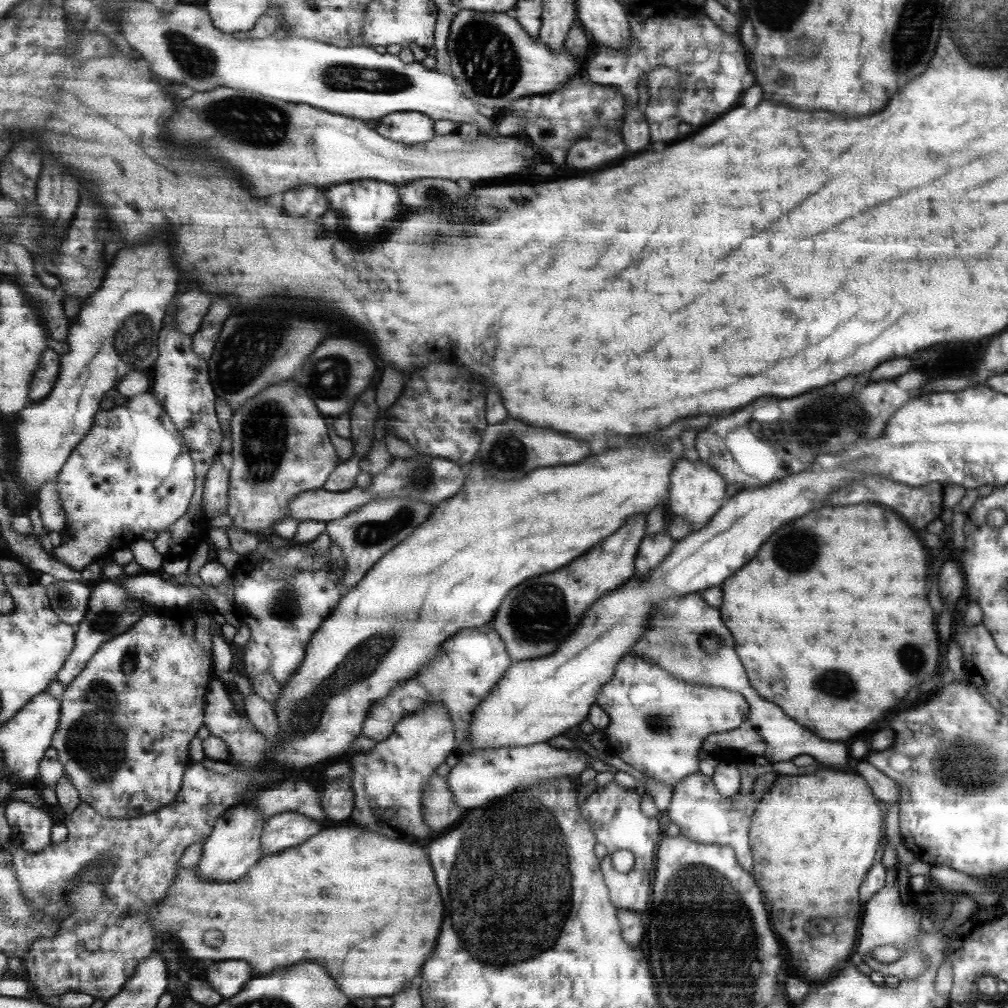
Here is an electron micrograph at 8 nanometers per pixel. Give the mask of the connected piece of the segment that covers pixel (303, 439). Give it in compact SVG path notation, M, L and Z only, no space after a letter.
M295 379L271 385L269 390L262 390L233 412L230 426L234 464L230 469L230 503L227 514L234 525L251 533L275 526L279 521L289 518L291 508L288 504L295 497L326 485L330 474L342 462L335 446L331 444L325 417L314 399L307 394L306 388Z

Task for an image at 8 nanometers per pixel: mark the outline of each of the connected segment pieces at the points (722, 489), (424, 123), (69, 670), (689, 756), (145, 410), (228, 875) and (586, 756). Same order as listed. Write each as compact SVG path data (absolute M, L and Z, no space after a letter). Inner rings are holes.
M699 459L678 460L671 473L670 492L668 494L669 509L691 523L692 530L699 530L723 508L727 500L727 481L719 471Z
M393 112L377 120L375 131L394 142L418 145L433 140L434 118L420 112Z
M106 580L96 584L92 589L89 601L89 612L85 620L77 626L76 645L73 652L67 657L66 665L58 674L58 682L67 686L81 674L89 661L99 652L99 649L112 638L126 633L132 626L146 615L146 601L134 597L125 586L113 580Z
M627 655L618 666L614 679L600 690L598 705L610 716L610 726L603 730L607 738L606 750L622 759L644 776L675 789L677 784L693 774L702 773L699 752L712 735L731 733L749 717L750 707L743 694L721 687L693 684L671 674L660 664L643 657Z
M149 390L138 394L136 397L128 397L124 405L113 406L107 412L103 412L102 415L98 416L91 427L90 433L75 448L56 479L58 480L58 491L61 495L63 510L67 512L66 531L69 540L61 546L53 548L52 553L63 564L80 572L83 568L87 568L91 562L96 562L106 556L113 555L116 551L129 548L134 542L141 539L143 532L147 532L147 530L153 530L156 533L163 532L177 523L179 518L183 518L190 510L191 499L196 491L196 464L195 459L191 456L189 445L179 432L178 426L173 422L171 415L163 408L162 402L159 402L158 395Z
M237 805L231 807L216 822L213 834L203 845L203 861L197 870L209 878L219 882L237 882L249 874L249 870L261 860L262 836L266 825L266 816L257 812L255 807Z
M547 743L511 747L509 750L505 748L479 750L460 756L458 763L451 768L446 778L451 784L451 791L454 792L459 806L479 808L505 794L519 793L523 788L533 786L535 782L547 782L553 778L578 780L583 770L590 768L591 755L596 753L582 752L578 749L573 751L555 749Z

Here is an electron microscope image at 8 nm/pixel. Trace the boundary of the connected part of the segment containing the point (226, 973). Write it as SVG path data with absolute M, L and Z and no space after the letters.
M225 960L209 968L209 982L218 994L223 994L227 999L242 992L251 978L251 966L243 960Z

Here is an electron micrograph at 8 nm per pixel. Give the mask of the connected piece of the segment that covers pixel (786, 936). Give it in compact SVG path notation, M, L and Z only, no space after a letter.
M817 770L811 776L781 776L777 778L769 790L761 796L759 806L754 808L754 812L750 818L749 834L751 834L751 854L755 854L755 878L761 878L763 884L763 894L767 894L767 902L771 906L771 922L775 922L775 934L779 934L779 938L783 938L783 946L787 950L787 954L793 958L791 966L797 970L799 976L803 976L805 980L811 982L823 983L833 977L835 966L843 960L847 960L847 956L853 950L855 944L855 936L857 936L857 924L859 924L859 912L861 912L861 904L857 900L857 888L861 886L861 880L865 878L867 870L873 864L873 856L877 850L877 844L883 836L883 812L879 806L879 799L871 796L871 790L867 786L865 779L859 778L856 774L847 774L847 770L839 772L839 770Z

